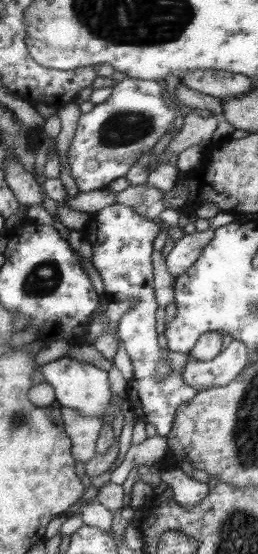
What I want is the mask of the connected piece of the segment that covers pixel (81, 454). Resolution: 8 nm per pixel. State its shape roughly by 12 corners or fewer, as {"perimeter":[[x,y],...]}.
{"perimeter":[[59,407],[76,463],[96,455],[104,419]]}

